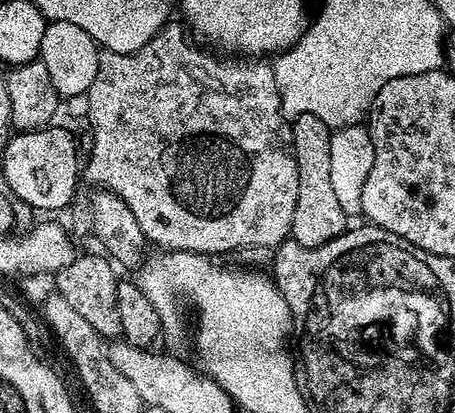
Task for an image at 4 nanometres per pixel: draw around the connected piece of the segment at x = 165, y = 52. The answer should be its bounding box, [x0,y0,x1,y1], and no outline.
[83,22,298,254]

